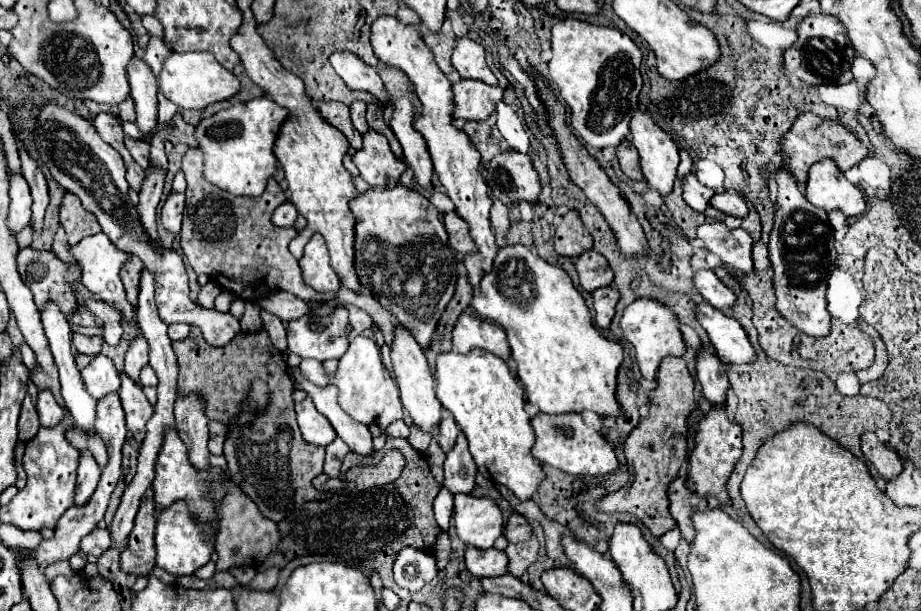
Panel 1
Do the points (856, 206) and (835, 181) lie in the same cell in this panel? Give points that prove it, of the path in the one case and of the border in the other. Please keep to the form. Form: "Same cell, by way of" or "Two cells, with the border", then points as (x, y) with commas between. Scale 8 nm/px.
Same cell, by way of (839, 198)

